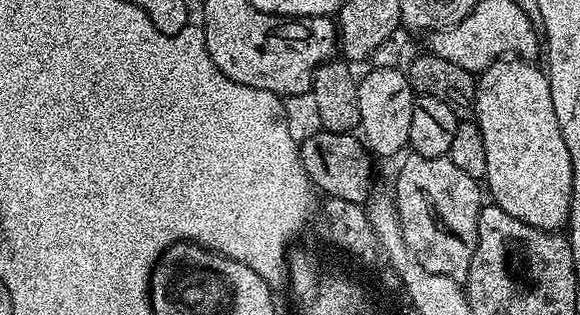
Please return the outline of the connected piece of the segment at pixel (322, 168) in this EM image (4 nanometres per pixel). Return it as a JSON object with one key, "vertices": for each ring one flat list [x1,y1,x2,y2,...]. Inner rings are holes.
{"vertices":[[323,128,317,129,317,131,317,134,310,135,305,142,299,143,300,159,308,181,319,193,321,190,322,195,329,198,367,203,370,197,368,181,372,178,373,159,366,149,365,143,355,133,335,134]]}

